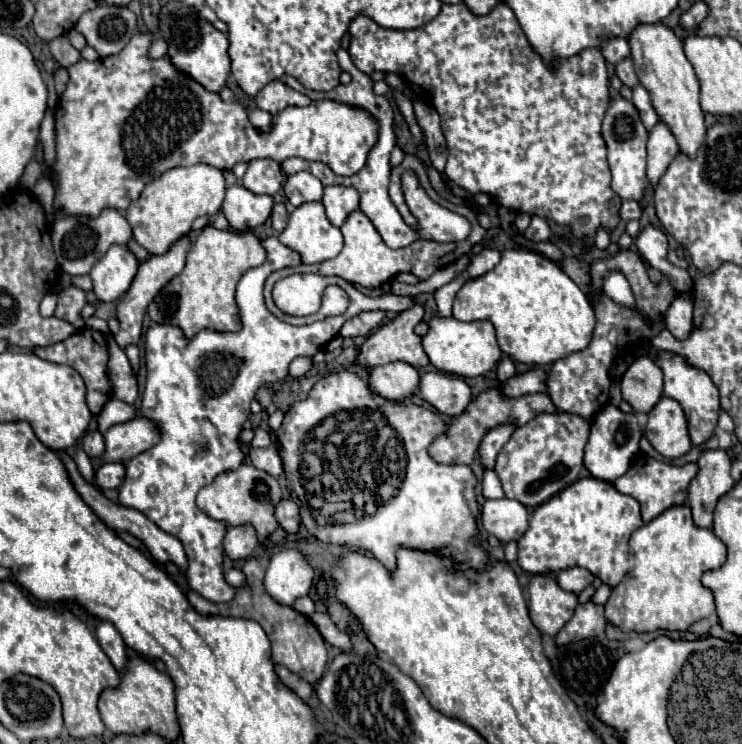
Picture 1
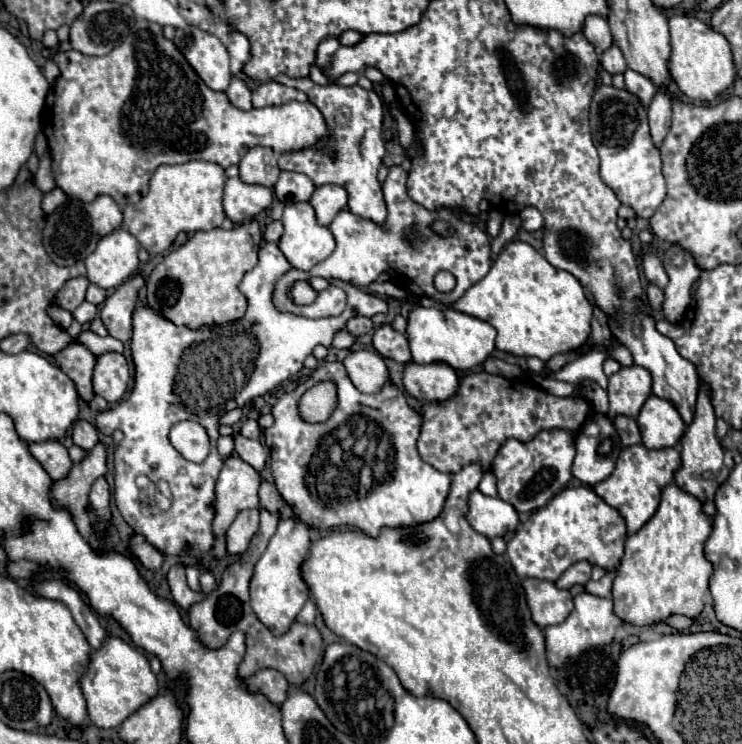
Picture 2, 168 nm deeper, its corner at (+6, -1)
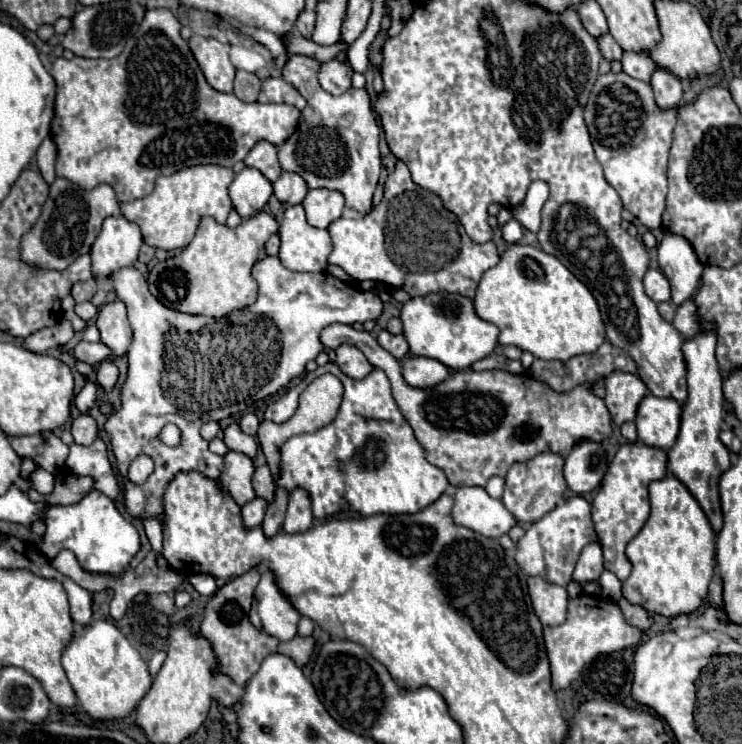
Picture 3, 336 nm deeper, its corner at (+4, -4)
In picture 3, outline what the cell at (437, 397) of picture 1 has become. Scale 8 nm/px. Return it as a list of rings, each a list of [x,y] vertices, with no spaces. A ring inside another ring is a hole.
[[[408,357],[402,365],[402,377],[410,387],[420,387],[420,389],[428,389],[428,387],[436,387],[436,383],[442,383],[444,379],[450,377],[448,367],[444,367],[440,361],[436,359],[428,359],[428,357]]]

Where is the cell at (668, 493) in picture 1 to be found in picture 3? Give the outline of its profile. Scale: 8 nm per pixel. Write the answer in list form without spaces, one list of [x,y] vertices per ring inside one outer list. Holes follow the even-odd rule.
[[[626,443],[618,449],[616,457],[612,459],[612,463],[602,479],[600,489],[594,495],[592,521],[594,521],[596,533],[600,537],[602,551],[604,551],[604,567],[622,581],[628,577],[630,567],[632,567],[628,563],[624,549],[630,543],[630,539],[638,535],[638,531],[644,527],[644,523],[650,515],[648,485],[650,485],[650,481],[658,481],[668,475],[666,461],[668,461],[668,455],[662,449],[648,447],[644,443]]]

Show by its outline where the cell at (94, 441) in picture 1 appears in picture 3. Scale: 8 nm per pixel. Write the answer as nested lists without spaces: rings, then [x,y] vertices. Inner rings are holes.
[[[80,415],[78,419],[74,419],[72,421],[72,437],[80,445],[92,445],[94,439],[98,437],[96,421],[90,415]]]

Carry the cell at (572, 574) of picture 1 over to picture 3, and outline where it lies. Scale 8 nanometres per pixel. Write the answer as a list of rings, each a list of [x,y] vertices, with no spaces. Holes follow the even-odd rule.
[[[590,543],[590,545],[586,545],[582,549],[582,555],[580,555],[578,563],[576,563],[572,579],[576,583],[596,581],[602,571],[604,571],[604,567],[602,567],[602,549],[600,549],[598,543]]]

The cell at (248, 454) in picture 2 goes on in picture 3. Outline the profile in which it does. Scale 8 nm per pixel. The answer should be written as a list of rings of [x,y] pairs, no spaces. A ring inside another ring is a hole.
[[[236,423],[224,429],[224,443],[228,445],[228,449],[244,453],[250,459],[256,459],[256,453],[258,453],[256,439],[250,437],[250,435],[246,435],[246,433],[242,433],[242,429]]]

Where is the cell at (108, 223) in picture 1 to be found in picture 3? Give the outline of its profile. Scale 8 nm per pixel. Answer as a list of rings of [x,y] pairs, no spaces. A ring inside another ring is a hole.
[[[56,179],[50,185],[50,195],[38,223],[22,237],[22,259],[26,263],[38,263],[46,269],[62,271],[80,255],[90,253],[104,219],[116,215],[120,215],[120,205],[110,185],[98,185],[92,191],[82,191],[68,179]]]

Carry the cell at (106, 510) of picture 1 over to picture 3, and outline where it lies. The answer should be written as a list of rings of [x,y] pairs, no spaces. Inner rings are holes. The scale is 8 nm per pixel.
[[[52,431],[30,437],[10,437],[10,443],[20,457],[32,459],[38,467],[50,471],[52,475],[62,471],[68,457],[68,445],[64,445]]]

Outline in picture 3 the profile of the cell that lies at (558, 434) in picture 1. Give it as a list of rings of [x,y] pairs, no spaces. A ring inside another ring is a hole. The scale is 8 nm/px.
[[[540,453],[528,461],[514,463],[508,469],[506,475],[506,487],[504,487],[504,505],[506,509],[524,523],[534,523],[536,519],[542,519],[548,511],[552,511],[564,497],[566,483],[564,483],[564,457],[558,453]]]

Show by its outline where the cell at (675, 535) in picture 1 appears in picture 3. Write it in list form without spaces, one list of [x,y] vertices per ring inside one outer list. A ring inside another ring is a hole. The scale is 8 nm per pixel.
[[[672,475],[650,483],[650,507],[652,511],[646,525],[626,547],[626,557],[632,563],[632,573],[622,583],[622,597],[626,597],[632,605],[640,605],[650,613],[664,617],[688,615],[704,603],[708,585],[714,577],[714,529],[692,493]]]

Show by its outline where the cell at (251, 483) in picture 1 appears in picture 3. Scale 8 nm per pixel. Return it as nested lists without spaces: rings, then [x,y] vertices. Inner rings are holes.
[[[228,451],[224,455],[222,485],[232,495],[232,499],[236,499],[240,507],[256,497],[252,487],[252,475],[254,475],[254,463],[250,457],[236,451]]]

